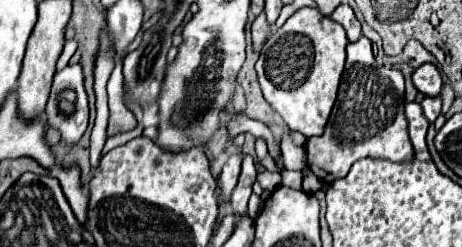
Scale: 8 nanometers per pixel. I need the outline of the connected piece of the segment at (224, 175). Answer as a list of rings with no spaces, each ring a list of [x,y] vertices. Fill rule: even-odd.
[[[229,156],[229,160],[225,162],[223,170],[221,170],[221,190],[223,190],[223,198],[229,200],[231,198],[231,192],[237,184],[237,178],[239,178],[239,172],[241,172],[241,160],[243,156]]]

